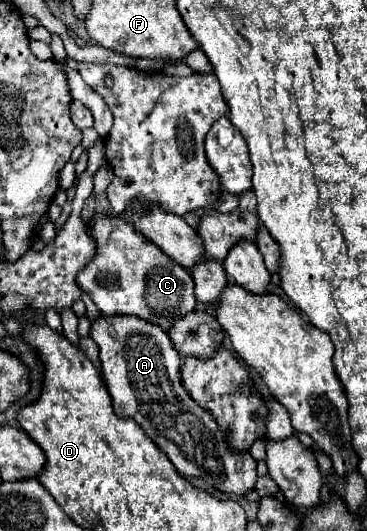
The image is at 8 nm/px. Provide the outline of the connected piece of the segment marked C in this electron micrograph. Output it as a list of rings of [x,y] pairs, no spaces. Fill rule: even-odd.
[[[95,213],[89,219],[89,235],[95,239],[97,251],[87,267],[77,273],[75,281],[89,293],[103,315],[135,315],[167,331],[177,319],[183,319],[195,309],[193,277],[139,231],[135,233],[135,227],[129,221]]]

